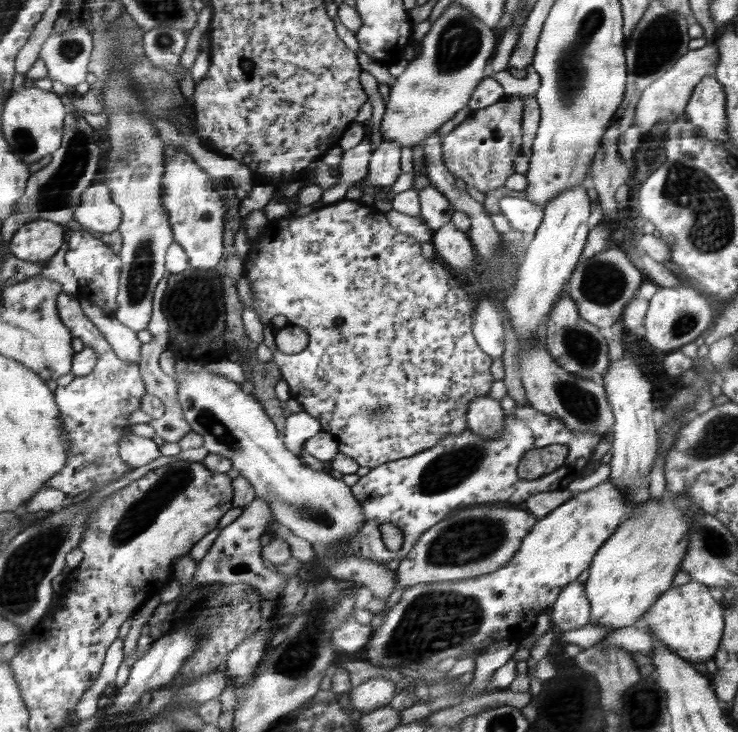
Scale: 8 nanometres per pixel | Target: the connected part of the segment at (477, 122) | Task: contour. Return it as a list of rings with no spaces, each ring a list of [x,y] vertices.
[[[514,96],[471,112],[441,143],[446,168],[481,192],[504,187],[506,179],[515,173],[514,161],[521,155],[524,105],[524,99]]]

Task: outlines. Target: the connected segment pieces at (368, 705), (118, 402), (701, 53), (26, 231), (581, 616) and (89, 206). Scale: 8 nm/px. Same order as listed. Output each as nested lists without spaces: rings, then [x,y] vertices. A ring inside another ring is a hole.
[[[375,676],[349,691],[350,705],[360,714],[368,714],[390,704],[396,689],[389,679]]]
[[[62,291],[57,296],[57,309],[62,322],[66,328],[70,329],[73,338],[80,338],[86,347],[92,347],[98,355],[97,364],[90,374],[74,377],[67,386],[58,387],[54,391],[54,394],[57,394],[57,405],[61,409],[61,436],[66,439],[66,442],[69,442],[70,451],[65,468],[58,474],[54,474],[48,487],[62,490],[68,500],[92,488],[104,488],[104,486],[108,486],[109,481],[116,482],[126,476],[125,472],[128,472],[128,469],[132,470],[131,466],[120,459],[119,442],[126,432],[132,432],[132,426],[128,424],[128,416],[132,414],[132,410],[140,408],[141,398],[147,389],[138,363],[125,362],[125,359],[118,357],[101,329],[85,315],[79,298]]]
[[[714,43],[689,50],[688,53],[683,54],[672,68],[662,74],[649,89],[644,90],[641,94],[633,124],[642,126],[644,130],[651,129],[659,120],[658,116],[664,108],[670,109],[676,115],[684,113],[690,97],[693,96],[693,90],[709,75],[709,71],[717,66],[719,57],[720,52]]]
[[[47,218],[19,229],[12,239],[11,252],[22,260],[49,262],[65,240],[65,228]]]
[[[570,582],[561,590],[557,604],[550,611],[552,622],[564,632],[582,628],[589,623],[589,608],[583,583]]]
[[[92,183],[80,196],[74,220],[91,232],[114,232],[122,222],[121,208],[112,200],[106,183]]]

